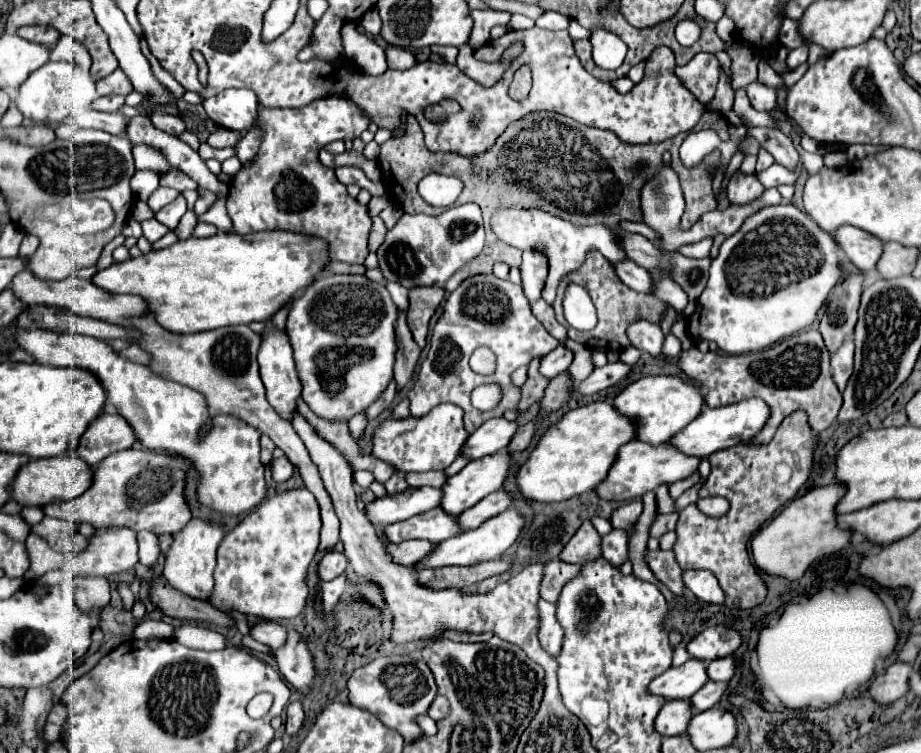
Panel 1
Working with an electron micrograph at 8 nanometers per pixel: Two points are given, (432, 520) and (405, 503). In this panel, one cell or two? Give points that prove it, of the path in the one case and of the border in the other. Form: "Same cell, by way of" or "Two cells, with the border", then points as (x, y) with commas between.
Two cells, with the border (382, 530), (390, 524), (403, 522), (408, 520), (408, 518), (412, 518), (412, 516), (441, 507)

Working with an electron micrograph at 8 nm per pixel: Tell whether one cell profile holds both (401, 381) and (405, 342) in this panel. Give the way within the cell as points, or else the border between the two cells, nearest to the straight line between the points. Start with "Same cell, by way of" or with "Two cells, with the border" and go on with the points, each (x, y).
Same cell, by way of (409, 365)

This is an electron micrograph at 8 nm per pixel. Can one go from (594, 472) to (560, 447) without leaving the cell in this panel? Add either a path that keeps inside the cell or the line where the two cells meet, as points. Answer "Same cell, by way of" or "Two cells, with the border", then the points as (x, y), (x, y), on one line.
Same cell, by way of (585, 448)

